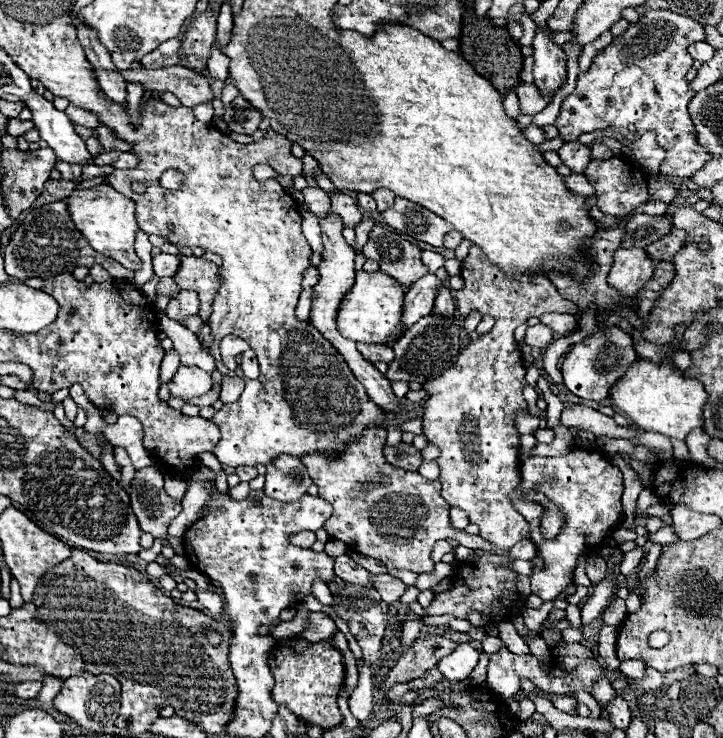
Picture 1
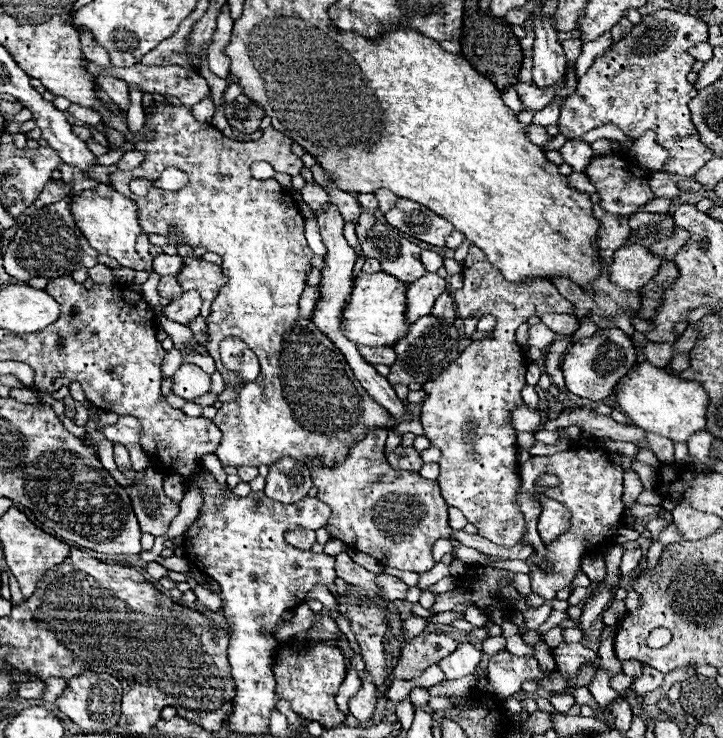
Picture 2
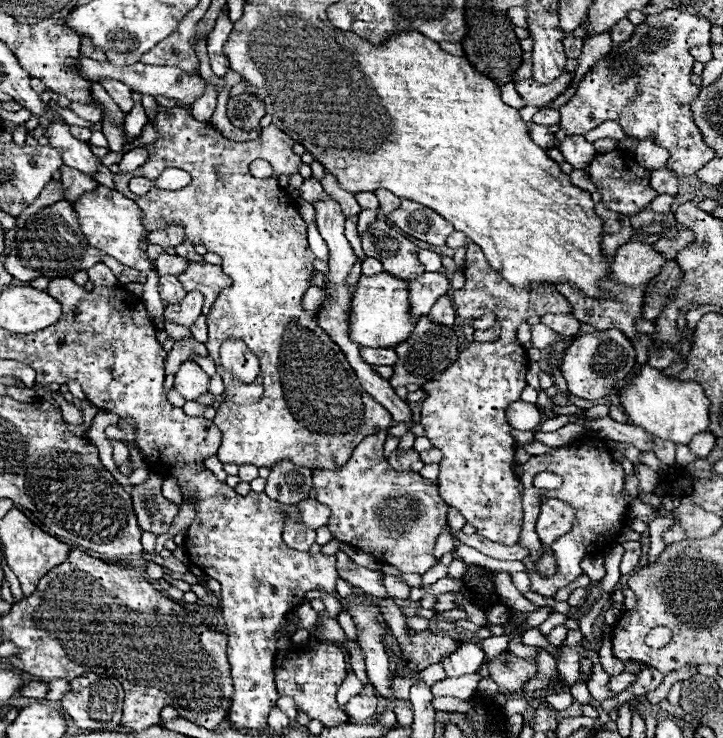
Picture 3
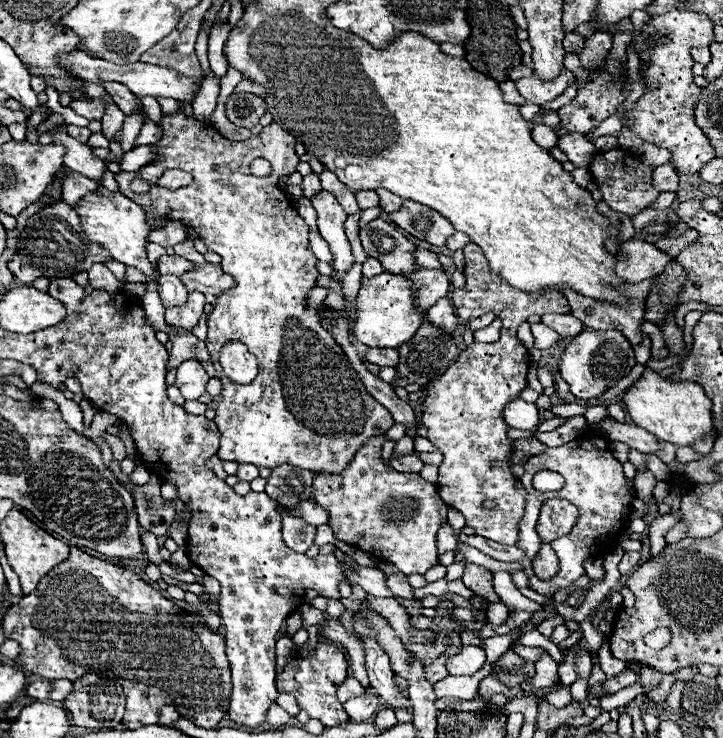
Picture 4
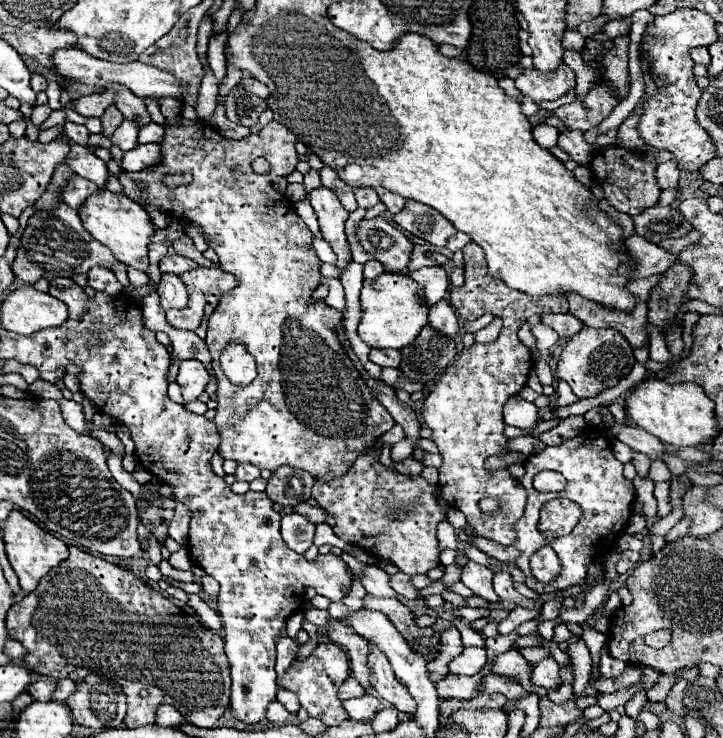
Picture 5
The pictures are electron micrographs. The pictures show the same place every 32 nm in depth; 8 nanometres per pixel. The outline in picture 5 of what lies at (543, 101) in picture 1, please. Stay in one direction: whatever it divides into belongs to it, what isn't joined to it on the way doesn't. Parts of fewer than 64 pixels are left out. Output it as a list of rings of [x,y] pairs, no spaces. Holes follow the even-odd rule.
[[[562,62],[552,74],[542,74],[540,70],[532,68],[516,78],[516,88],[524,96],[530,96],[534,102],[558,100],[568,90],[572,90],[574,84],[576,84],[574,70]]]

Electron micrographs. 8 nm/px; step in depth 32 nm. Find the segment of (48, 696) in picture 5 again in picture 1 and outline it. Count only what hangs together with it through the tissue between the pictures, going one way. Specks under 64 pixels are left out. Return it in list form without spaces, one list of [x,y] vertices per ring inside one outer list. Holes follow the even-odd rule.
[[[18,682],[18,684],[14,684],[14,688],[12,688],[14,696],[18,696],[18,698],[22,698],[22,700],[36,698],[40,690],[42,690],[42,682],[22,682],[22,684]]]

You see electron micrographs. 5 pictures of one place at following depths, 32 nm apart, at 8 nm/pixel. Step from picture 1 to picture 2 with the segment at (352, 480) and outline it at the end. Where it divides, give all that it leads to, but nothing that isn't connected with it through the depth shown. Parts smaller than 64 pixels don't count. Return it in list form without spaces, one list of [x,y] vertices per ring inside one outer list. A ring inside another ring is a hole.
[[[372,430],[364,440],[360,440],[358,444],[354,444],[350,448],[346,462],[334,466],[334,468],[326,468],[320,462],[308,464],[314,486],[318,488],[318,498],[332,508],[332,516],[326,524],[332,538],[342,540],[344,544],[356,548],[358,552],[374,556],[384,566],[392,566],[392,568],[416,572],[416,574],[424,574],[424,572],[432,570],[432,566],[436,564],[432,558],[432,546],[442,536],[450,536],[451,539],[458,540],[464,546],[477,549],[485,555],[497,557],[500,560],[526,560],[526,558],[530,558],[532,550],[526,544],[516,544],[516,546],[505,548],[479,534],[466,534],[462,530],[452,530],[448,526],[448,504],[440,496],[438,482],[426,480],[418,472],[394,470],[386,462],[386,456],[384,456],[386,436],[388,436],[388,430]]]

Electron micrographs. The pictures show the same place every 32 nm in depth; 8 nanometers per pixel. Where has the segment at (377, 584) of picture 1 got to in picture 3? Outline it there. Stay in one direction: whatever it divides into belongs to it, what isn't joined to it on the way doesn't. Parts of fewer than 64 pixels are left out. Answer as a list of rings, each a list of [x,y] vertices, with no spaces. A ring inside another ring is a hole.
[[[384,576],[384,586],[390,594],[390,598],[408,598],[410,596],[410,586],[404,582],[402,576]]]

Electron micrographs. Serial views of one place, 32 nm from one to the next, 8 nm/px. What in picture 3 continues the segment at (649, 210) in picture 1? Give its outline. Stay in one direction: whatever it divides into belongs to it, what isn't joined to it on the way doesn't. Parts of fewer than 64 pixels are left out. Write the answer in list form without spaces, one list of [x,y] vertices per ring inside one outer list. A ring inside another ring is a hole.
[[[660,194],[660,196],[658,196],[658,198],[654,198],[654,202],[650,204],[650,210],[666,212],[666,210],[670,210],[672,200],[674,200],[674,196],[670,196],[670,194]]]

